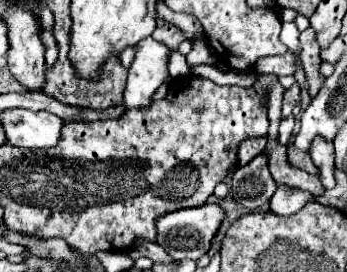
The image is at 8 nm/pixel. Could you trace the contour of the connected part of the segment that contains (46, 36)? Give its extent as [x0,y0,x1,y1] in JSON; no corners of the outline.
[41,31,59,69]

